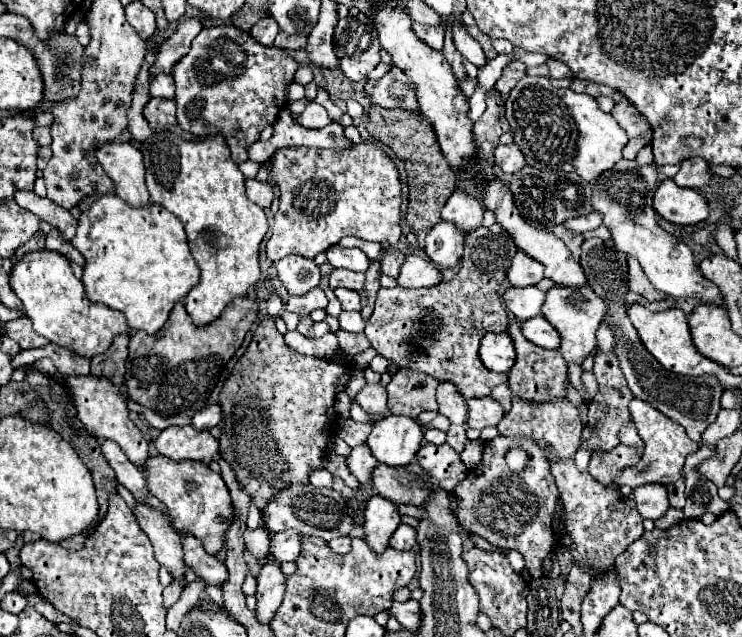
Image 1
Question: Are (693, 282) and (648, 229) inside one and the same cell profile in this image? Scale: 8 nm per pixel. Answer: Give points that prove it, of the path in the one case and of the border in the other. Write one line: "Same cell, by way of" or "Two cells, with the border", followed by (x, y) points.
Same cell, by way of (663, 265)

